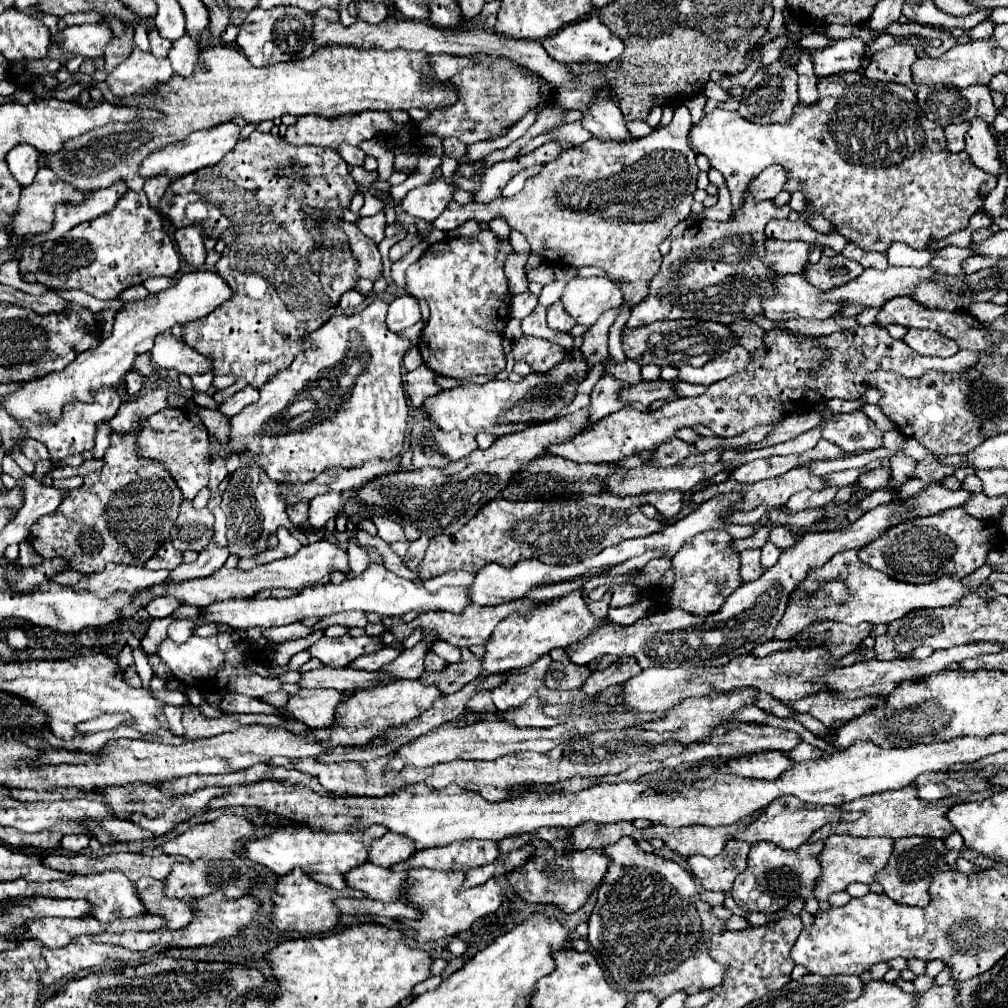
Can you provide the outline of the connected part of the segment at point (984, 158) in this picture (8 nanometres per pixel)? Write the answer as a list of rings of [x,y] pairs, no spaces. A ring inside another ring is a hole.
[[[971,119],[971,129],[967,131],[965,141],[967,141],[965,151],[969,153],[975,167],[979,167],[981,171],[985,171],[989,175],[999,177],[1003,161],[999,155],[997,139],[991,133],[989,125],[983,123],[983,119]]]

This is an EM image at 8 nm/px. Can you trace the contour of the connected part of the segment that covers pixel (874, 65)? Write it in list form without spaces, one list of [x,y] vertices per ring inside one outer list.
[[[897,43],[889,49],[877,51],[867,69],[865,77],[867,79],[877,79],[878,82],[903,83],[913,87],[911,83],[911,63],[917,59],[915,47],[909,43]]]

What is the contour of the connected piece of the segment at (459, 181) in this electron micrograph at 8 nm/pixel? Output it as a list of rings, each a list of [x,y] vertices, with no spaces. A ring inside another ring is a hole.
[[[483,171],[477,175],[477,177],[473,177],[473,179],[463,179],[463,177],[459,177],[459,175],[455,175],[455,185],[457,187],[461,187],[461,189],[465,189],[465,191],[469,191],[469,193],[473,193],[475,191],[475,187],[479,187],[479,177],[483,175]]]

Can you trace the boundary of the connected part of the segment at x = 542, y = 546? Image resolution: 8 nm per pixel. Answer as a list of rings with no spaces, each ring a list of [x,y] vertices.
[[[603,493],[599,497],[577,495],[571,499],[553,501],[493,499],[483,505],[481,511],[457,533],[435,535],[431,539],[425,559],[419,567],[419,577],[427,581],[453,569],[473,573],[487,563],[505,563],[505,567],[511,567],[521,559],[539,559],[549,565],[577,563],[581,557],[597,555],[605,547],[611,547],[625,539],[647,537],[653,531],[655,521],[647,519],[641,513],[639,505],[625,505],[619,497],[609,493]]]

